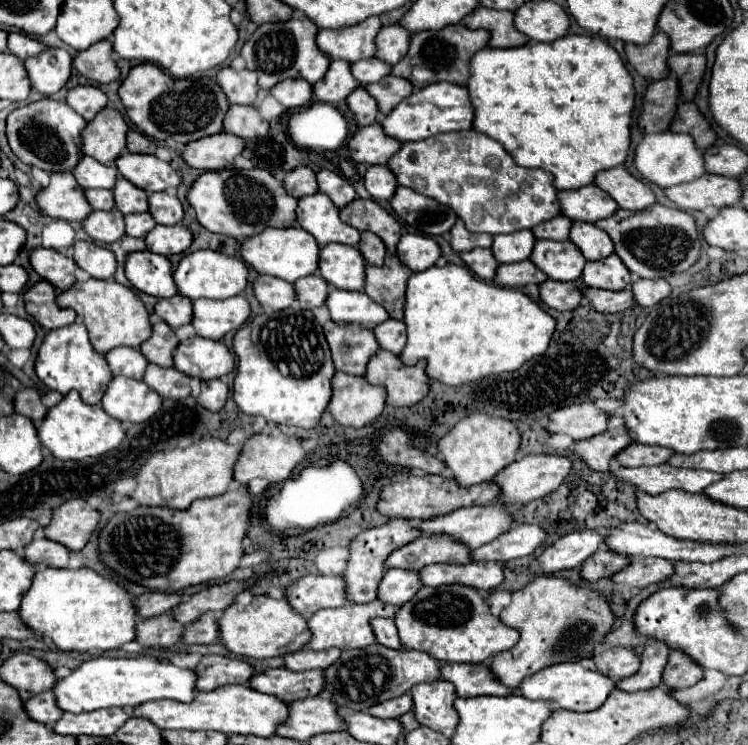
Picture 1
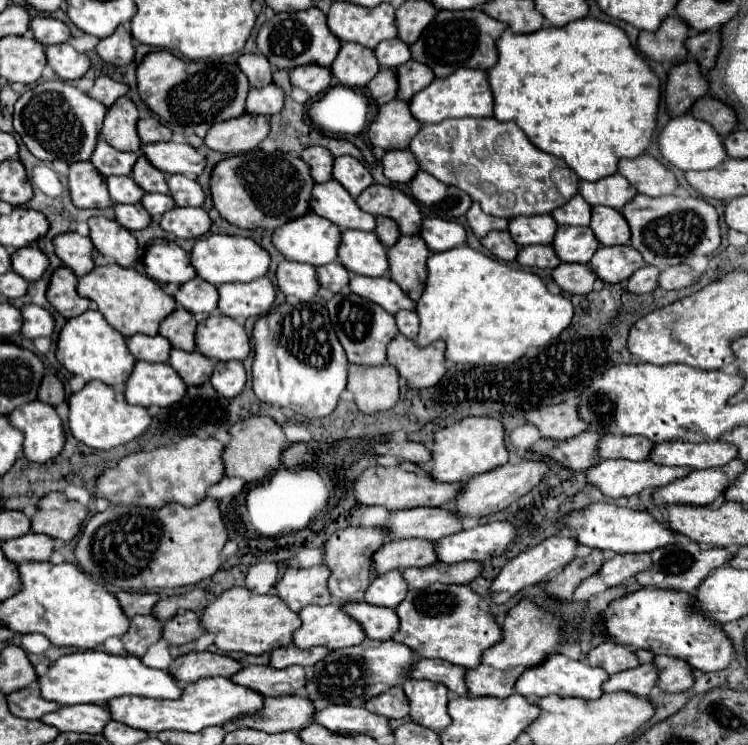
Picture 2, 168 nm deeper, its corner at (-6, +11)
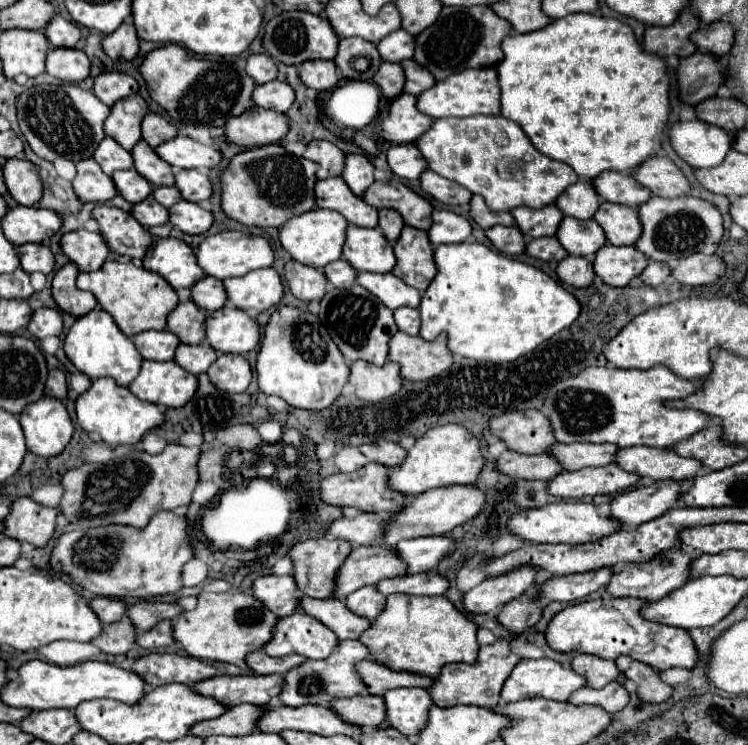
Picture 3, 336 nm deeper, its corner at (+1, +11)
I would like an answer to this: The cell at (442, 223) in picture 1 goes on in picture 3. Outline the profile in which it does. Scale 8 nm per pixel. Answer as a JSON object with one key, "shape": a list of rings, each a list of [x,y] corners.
{"shape":[[[425,170],[419,178],[419,184],[421,184],[421,190],[425,194],[429,194],[433,200],[445,204],[445,206],[461,206],[461,204],[467,204],[471,200],[473,194],[467,192],[467,188],[431,172],[431,170]]]}

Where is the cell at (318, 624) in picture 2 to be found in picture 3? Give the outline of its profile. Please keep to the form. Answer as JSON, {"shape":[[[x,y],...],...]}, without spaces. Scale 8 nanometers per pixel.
{"shape":[[[295,612],[277,622],[271,642],[265,644],[265,652],[269,656],[301,654],[305,658],[321,660],[331,656],[337,644],[337,636],[333,636],[325,624],[305,616],[305,612]]]}

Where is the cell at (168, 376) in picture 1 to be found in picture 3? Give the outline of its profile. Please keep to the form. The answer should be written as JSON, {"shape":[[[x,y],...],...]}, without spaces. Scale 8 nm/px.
{"shape":[[[201,342],[199,346],[179,344],[173,360],[187,372],[193,372],[195,376],[199,376],[199,374],[207,372],[207,368],[213,364],[215,358],[217,358],[217,352],[213,348],[209,348],[207,342]]]}

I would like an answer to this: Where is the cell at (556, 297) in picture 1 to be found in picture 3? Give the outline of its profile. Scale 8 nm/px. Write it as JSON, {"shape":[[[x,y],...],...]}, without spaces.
{"shape":[[[567,256],[557,264],[557,276],[561,282],[573,286],[573,288],[587,288],[595,276],[593,264],[589,258],[579,256]]]}

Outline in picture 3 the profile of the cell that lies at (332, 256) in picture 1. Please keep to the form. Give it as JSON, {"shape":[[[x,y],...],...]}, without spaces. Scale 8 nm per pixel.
{"shape":[[[349,226],[343,244],[343,258],[357,272],[391,272],[395,266],[393,246],[377,228]]]}

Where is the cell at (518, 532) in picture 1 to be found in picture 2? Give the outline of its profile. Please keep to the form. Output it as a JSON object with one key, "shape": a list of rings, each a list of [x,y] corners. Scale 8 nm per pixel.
{"shape":[[[490,522],[436,540],[434,552],[438,562],[444,564],[456,564],[464,560],[482,562],[486,558],[500,556],[514,538],[516,530],[510,522]]]}

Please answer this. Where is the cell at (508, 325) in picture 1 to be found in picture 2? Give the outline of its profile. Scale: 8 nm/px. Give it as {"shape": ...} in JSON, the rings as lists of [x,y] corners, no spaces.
{"shape":[[[458,246],[428,258],[428,282],[416,312],[420,316],[420,332],[416,344],[428,346],[436,340],[446,342],[446,358],[462,364],[508,364],[520,360],[528,348],[546,346],[566,330],[574,316],[574,306],[564,294],[548,292],[540,276],[490,258],[470,246]]]}

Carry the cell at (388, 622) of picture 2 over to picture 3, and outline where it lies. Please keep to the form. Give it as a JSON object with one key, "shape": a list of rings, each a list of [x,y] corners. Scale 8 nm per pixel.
{"shape":[[[299,596],[299,610],[307,612],[309,616],[321,620],[325,626],[329,626],[339,640],[355,640],[369,628],[369,620],[363,616],[357,616],[345,608],[345,604],[337,598],[325,598],[325,600],[313,600],[309,596]]]}

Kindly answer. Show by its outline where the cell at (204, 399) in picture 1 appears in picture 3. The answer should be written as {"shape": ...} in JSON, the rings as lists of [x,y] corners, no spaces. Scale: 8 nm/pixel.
{"shape":[[[221,354],[209,366],[207,376],[223,392],[245,392],[251,382],[251,366],[239,354]]]}

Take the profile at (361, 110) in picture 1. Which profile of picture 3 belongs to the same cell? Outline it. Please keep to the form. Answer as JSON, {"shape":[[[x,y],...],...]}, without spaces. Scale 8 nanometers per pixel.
{"shape":[[[383,62],[381,68],[377,70],[377,74],[373,76],[373,82],[379,86],[379,90],[383,92],[385,98],[395,98],[401,94],[403,90],[403,68],[401,64],[391,64],[391,62]]]}

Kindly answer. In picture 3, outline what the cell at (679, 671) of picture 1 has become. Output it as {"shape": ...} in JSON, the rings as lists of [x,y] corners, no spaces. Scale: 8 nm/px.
{"shape":[[[633,660],[625,676],[637,682],[637,694],[643,702],[665,702],[673,694],[673,686],[663,682],[655,668],[649,668],[647,664],[641,664],[637,660]]]}

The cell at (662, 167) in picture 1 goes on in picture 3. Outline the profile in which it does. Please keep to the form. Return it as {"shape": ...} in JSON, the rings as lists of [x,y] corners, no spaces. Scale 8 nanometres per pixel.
{"shape":[[[701,120],[675,122],[669,128],[669,142],[675,154],[691,168],[719,166],[731,150],[731,136],[723,128]]]}

